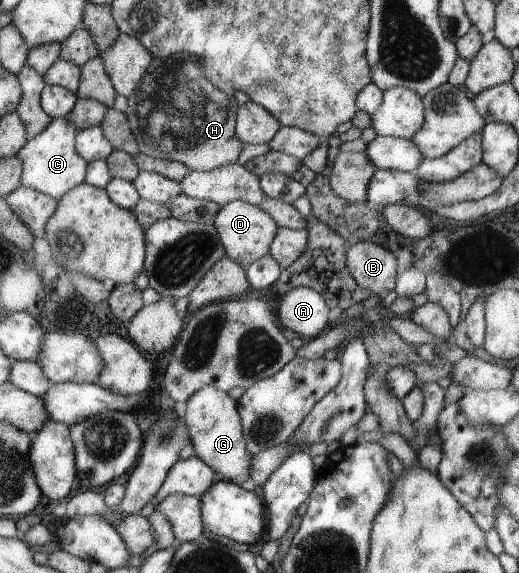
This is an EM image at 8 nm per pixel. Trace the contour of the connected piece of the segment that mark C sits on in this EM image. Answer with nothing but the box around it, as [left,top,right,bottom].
[19,118,88,201]

